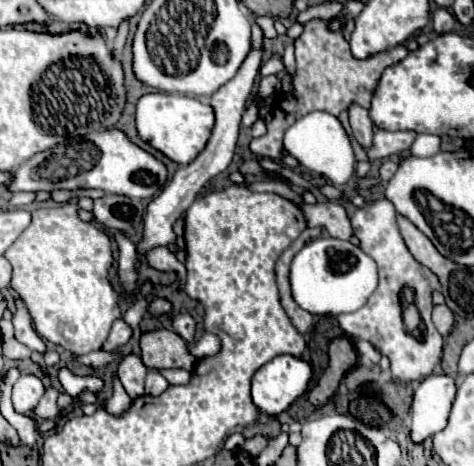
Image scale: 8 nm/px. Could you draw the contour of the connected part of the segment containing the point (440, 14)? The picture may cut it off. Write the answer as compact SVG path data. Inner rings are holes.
M437 8L433 12L433 28L435 28L435 32L439 32L439 34L441 32L451 32L453 26L455 26L455 16L449 10Z

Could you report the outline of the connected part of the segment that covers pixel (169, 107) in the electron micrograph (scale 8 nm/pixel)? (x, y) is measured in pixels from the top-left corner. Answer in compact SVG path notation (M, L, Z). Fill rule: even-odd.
M151 92L139 98L135 120L137 120L137 134L143 142L163 152L169 160L185 166L205 148L215 124L215 114L209 104L201 104L199 100L189 98L185 94Z

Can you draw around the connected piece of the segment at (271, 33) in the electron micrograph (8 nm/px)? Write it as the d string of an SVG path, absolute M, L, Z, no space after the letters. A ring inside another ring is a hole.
M257 16L257 18L255 18L255 24L263 30L265 38L275 38L275 36L277 36L277 32L275 32L275 28L273 28L273 18L271 18L271 16Z

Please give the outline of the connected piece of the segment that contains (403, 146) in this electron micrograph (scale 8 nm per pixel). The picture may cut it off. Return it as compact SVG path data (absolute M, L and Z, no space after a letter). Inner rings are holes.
M377 130L373 134L373 142L371 142L371 148L367 150L367 156L369 156L369 160L381 160L381 158L401 154L401 152L409 150L413 140L415 140L415 134L407 132L407 130L405 132Z

